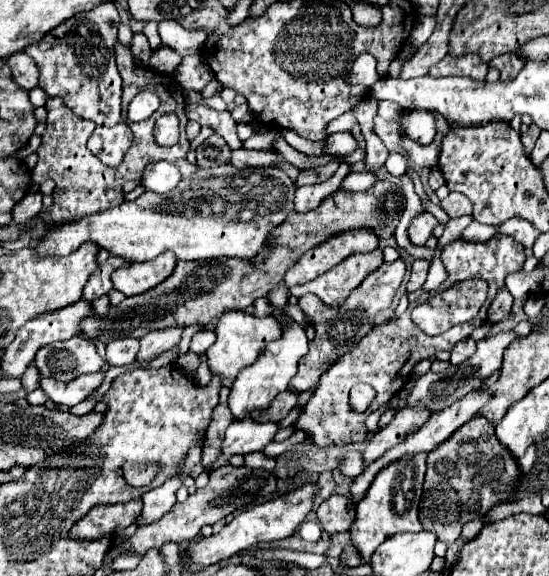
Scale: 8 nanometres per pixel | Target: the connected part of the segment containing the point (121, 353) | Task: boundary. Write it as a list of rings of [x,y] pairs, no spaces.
[[[118,338],[106,344],[106,358],[112,366],[126,366],[136,360],[140,342],[136,338]]]

